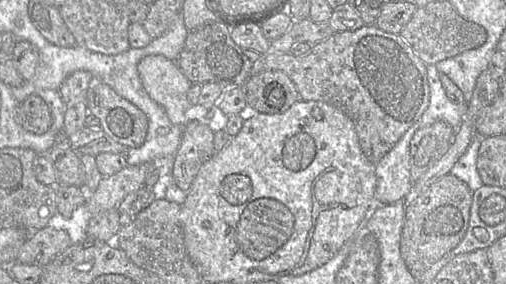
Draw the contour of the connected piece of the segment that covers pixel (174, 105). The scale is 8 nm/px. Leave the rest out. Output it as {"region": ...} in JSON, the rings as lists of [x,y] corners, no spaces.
{"region":[[[159,54],[148,55],[140,60],[137,70],[151,99],[165,109],[173,124],[184,126],[189,120],[187,92],[191,82],[177,62]]]}

